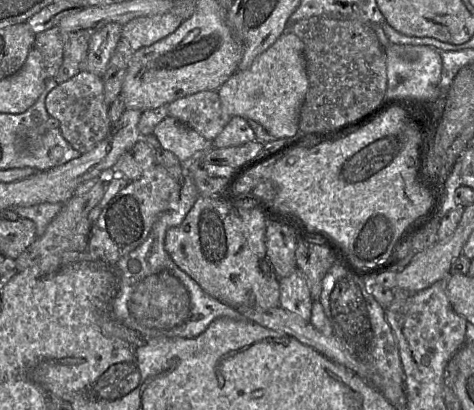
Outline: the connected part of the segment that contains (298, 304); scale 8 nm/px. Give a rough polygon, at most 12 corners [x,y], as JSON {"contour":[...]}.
{"contour":[[297,269],[279,279],[280,306],[311,322],[312,298]]}

